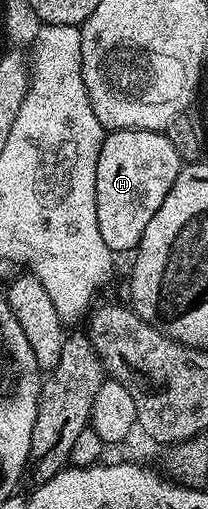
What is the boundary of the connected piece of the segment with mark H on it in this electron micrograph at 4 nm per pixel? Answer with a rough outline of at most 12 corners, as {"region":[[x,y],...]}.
{"region":[[116,129],[97,155],[97,228],[138,249],[180,168],[166,132]]}

